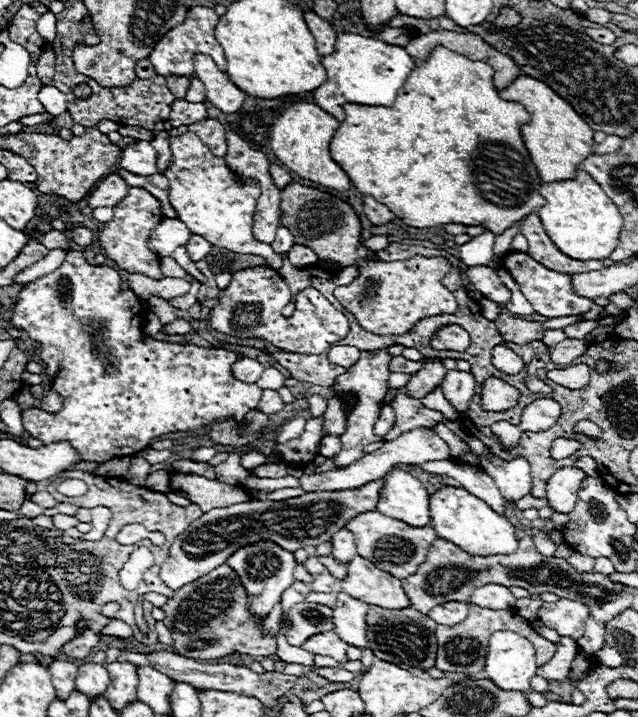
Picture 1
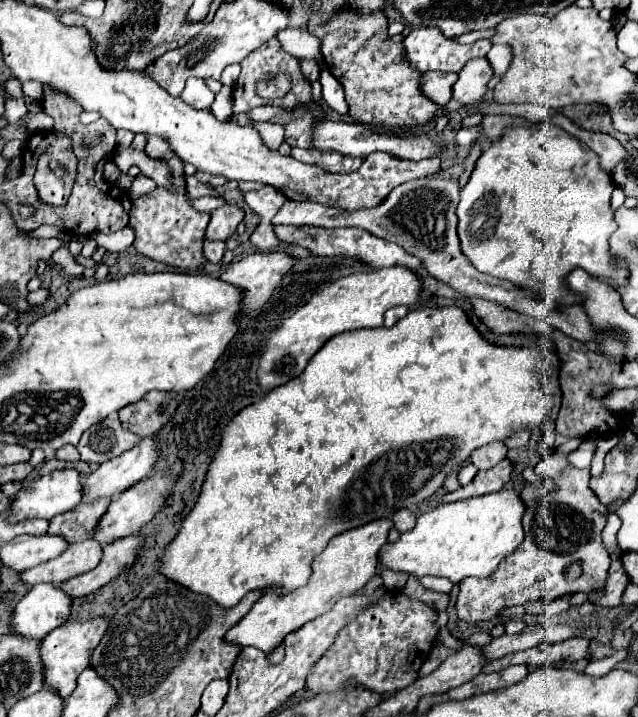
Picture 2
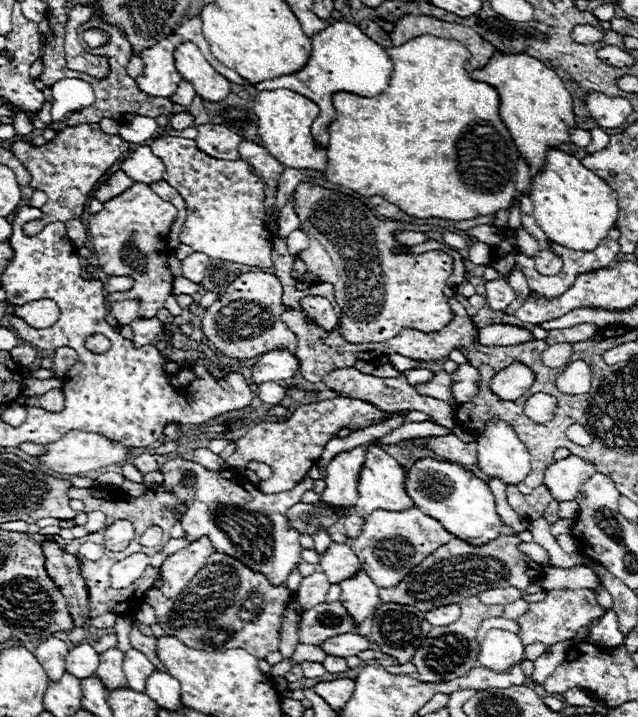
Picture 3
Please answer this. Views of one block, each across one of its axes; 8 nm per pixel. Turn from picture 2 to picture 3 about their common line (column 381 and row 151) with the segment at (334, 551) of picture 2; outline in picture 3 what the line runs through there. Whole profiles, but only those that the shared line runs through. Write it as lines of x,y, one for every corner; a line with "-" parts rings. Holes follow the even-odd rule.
502,52
490,58
486,68
476,70
470,76
498,90
502,122
506,124
514,138
514,144
522,152
522,158
530,168
530,178
536,178
536,174
540,174
546,166
548,150
568,144
570,128
578,128
572,112
572,96
564,88
564,82
536,58
530,58
526,54
508,56

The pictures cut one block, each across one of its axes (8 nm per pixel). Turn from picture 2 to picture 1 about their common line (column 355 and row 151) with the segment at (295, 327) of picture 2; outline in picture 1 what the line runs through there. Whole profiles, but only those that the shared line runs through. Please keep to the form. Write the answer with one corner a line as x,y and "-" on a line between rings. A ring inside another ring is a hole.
306,102
290,104
272,124
272,134
270,134
272,152
282,164
286,164
294,174
298,174
304,180
312,180
320,186
340,192
350,190
352,188
350,178
330,156
330,142
338,126
340,122
316,104
306,104

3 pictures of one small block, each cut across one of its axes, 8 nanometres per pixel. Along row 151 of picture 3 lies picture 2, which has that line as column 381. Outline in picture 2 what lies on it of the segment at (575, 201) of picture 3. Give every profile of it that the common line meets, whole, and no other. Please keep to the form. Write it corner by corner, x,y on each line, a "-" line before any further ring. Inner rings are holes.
504,488
498,492
468,498
468,500
438,504
436,508
420,514
416,520
416,526
410,532
400,534
398,542
386,544
380,550
378,558
386,568
402,570
402,572
408,572
410,576
426,576
426,574
444,576
454,584
458,584
468,576
490,576
496,572
500,562
508,554
514,554
522,544
524,540
522,518
524,518
524,502
520,502
520,492
514,488

